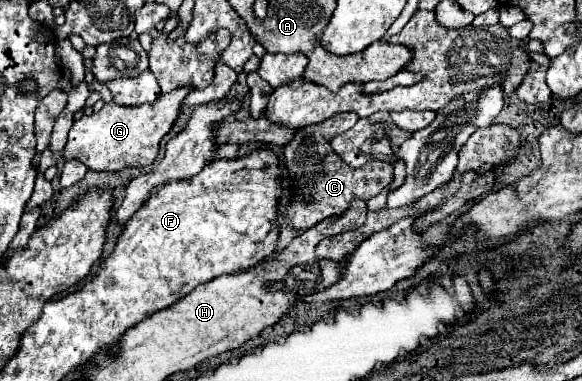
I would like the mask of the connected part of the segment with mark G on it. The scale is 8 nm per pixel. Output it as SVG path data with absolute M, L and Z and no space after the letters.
M178 88L170 94L160 94L154 104L142 104L138 108L122 108L118 104L106 104L100 112L82 116L68 132L64 146L64 160L80 160L96 172L116 172L126 166L148 166L158 154L158 144L166 136L178 116L178 108L190 88Z

